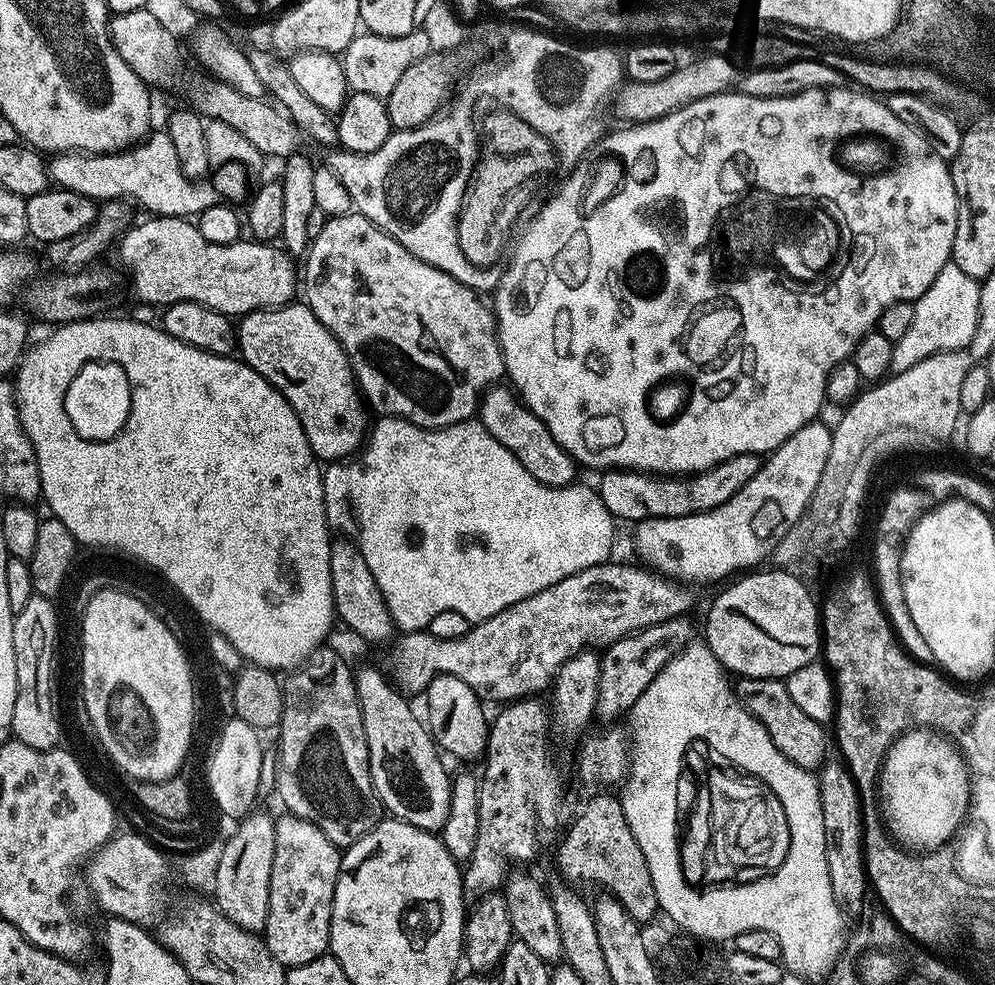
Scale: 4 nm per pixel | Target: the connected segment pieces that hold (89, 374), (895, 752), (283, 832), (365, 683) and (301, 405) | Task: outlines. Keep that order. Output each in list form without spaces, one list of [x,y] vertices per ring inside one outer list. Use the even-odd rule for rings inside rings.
[[[92,360],[75,369],[72,381],[64,388],[64,409],[74,426],[74,430],[83,440],[112,440],[126,426],[132,409],[132,384],[126,378],[126,370],[109,360]]]
[[[912,728],[905,734],[901,734],[892,741],[888,748],[888,752],[884,757],[883,768],[880,772],[880,779],[878,781],[878,800],[882,805],[882,816],[887,821],[886,828],[890,833],[891,839],[897,845],[903,846],[908,850],[920,850],[916,848],[940,848],[944,843],[955,837],[958,827],[963,824],[968,815],[968,796],[970,797],[970,773],[969,768],[965,764],[965,757],[961,756],[957,745],[953,744],[951,740],[945,738],[937,731],[927,730],[925,728]]]
[[[284,814],[276,820],[276,837],[274,838],[274,866],[270,870],[270,910],[266,918],[266,926],[262,933],[264,944],[270,950],[270,954],[274,954],[274,958],[278,958],[278,962],[284,965],[285,969],[297,968],[306,962],[314,962],[314,958],[325,955],[329,951],[328,939],[330,938],[330,922],[332,921],[332,903],[334,902],[334,890],[336,889],[336,880],[340,877],[340,858],[342,852],[337,845],[330,842],[330,838],[326,838],[326,834],[322,834],[322,830],[318,830],[318,826],[314,826],[309,820],[303,820],[291,814]]]
[[[356,668],[356,697],[362,710],[362,726],[366,730],[368,747],[368,769],[372,785],[381,805],[388,808],[393,817],[406,821],[410,826],[418,826],[427,832],[439,833],[450,814],[450,790],[452,781],[449,769],[442,766],[441,751],[432,739],[431,731],[425,721],[416,717],[416,712],[404,701],[404,696],[376,668]]]
[[[289,302],[283,308],[266,308],[249,312],[238,324],[238,356],[249,364],[262,378],[269,380],[290,402],[294,414],[302,422],[302,430],[310,442],[314,455],[324,462],[339,462],[351,457],[361,447],[366,436],[364,408],[361,393],[348,364],[348,355],[332,337],[330,330],[322,326],[307,306],[307,303]]]

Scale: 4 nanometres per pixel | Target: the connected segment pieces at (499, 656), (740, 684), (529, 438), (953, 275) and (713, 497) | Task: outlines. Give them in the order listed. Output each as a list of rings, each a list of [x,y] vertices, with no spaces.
[[[605,562],[598,567],[588,567],[578,574],[568,575],[562,582],[515,603],[500,611],[494,618],[469,627],[462,639],[442,639],[427,630],[405,633],[401,639],[398,666],[403,682],[414,692],[423,693],[438,675],[451,675],[474,689],[481,701],[494,700],[504,704],[515,699],[537,695],[551,685],[557,670],[570,657],[585,649],[593,637],[604,644],[620,640],[626,635],[649,628],[672,617],[687,615],[694,604],[694,592],[689,583],[665,578],[649,569],[628,564]]]
[[[749,676],[737,679],[734,684],[736,696],[740,699],[740,705],[748,711],[770,734],[774,746],[790,762],[794,762],[800,768],[816,770],[825,763],[824,755],[830,748],[830,736],[826,733],[825,725],[814,722],[814,718],[808,717],[797,706],[794,698],[790,698],[790,690],[783,679],[771,680],[770,678],[750,678]]]
[[[493,386],[485,391],[478,409],[478,419],[481,424],[530,470],[530,474],[538,482],[542,482],[551,488],[564,488],[567,484],[573,483],[577,479],[576,471],[578,465],[575,460],[569,456],[567,450],[550,434],[550,430],[542,423],[537,416],[532,413],[514,395],[511,387]]]
[[[951,262],[942,266],[930,290],[926,290],[926,294],[915,301],[914,322],[910,322],[910,330],[906,330],[906,334],[895,341],[891,371],[910,370],[910,366],[939,352],[959,352],[967,348],[976,333],[979,293],[977,277],[966,274],[966,270],[958,270],[958,266]]]
[[[755,452],[738,454],[723,460],[704,472],[695,474],[649,474],[639,470],[608,470],[598,483],[598,491],[606,510],[617,521],[653,520],[654,518],[678,518],[693,516],[699,512],[709,512],[722,502],[734,498],[754,474],[758,474],[761,457]]]

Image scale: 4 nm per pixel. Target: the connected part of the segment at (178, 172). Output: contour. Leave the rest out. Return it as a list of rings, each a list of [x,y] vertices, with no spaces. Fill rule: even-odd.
[[[160,130],[160,132],[153,131],[147,138],[140,140],[139,142],[119,151],[114,152],[102,152],[99,154],[89,154],[87,152],[62,152],[51,157],[50,163],[47,165],[48,174],[51,183],[55,185],[57,189],[66,192],[77,192],[83,196],[89,196],[92,201],[105,202],[105,201],[121,201],[128,202],[128,199],[132,199],[134,203],[141,204],[145,208],[145,213],[151,214],[152,216],[182,216],[185,218],[196,218],[200,213],[207,210],[208,207],[217,203],[218,195],[213,188],[213,185],[208,182],[193,182],[188,180],[182,174],[182,170],[178,166],[178,153],[174,150],[174,142],[170,142],[167,131]]]

